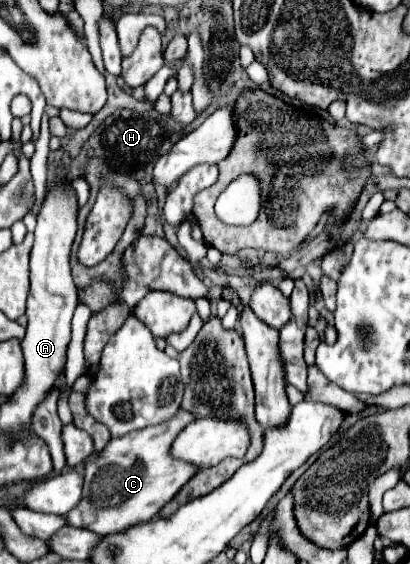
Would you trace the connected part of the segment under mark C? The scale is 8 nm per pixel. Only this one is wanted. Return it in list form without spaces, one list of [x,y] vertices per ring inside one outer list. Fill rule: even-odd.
[[[180,408],[170,420],[158,426],[148,426],[146,430],[112,438],[100,454],[90,456],[86,462],[82,502],[78,504],[78,510],[66,514],[66,522],[70,526],[94,530],[102,536],[150,522],[162,510],[162,506],[168,504],[200,470],[198,466],[190,466],[190,462],[182,462],[170,454],[174,438],[192,420],[196,420],[196,416]]]

